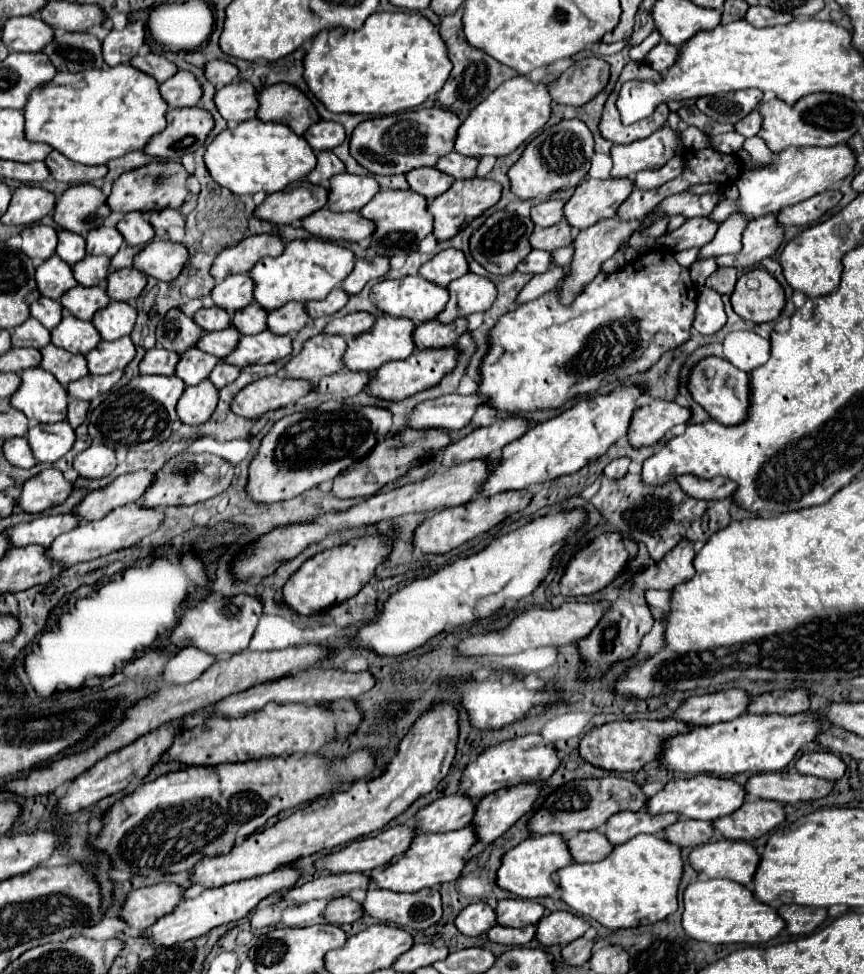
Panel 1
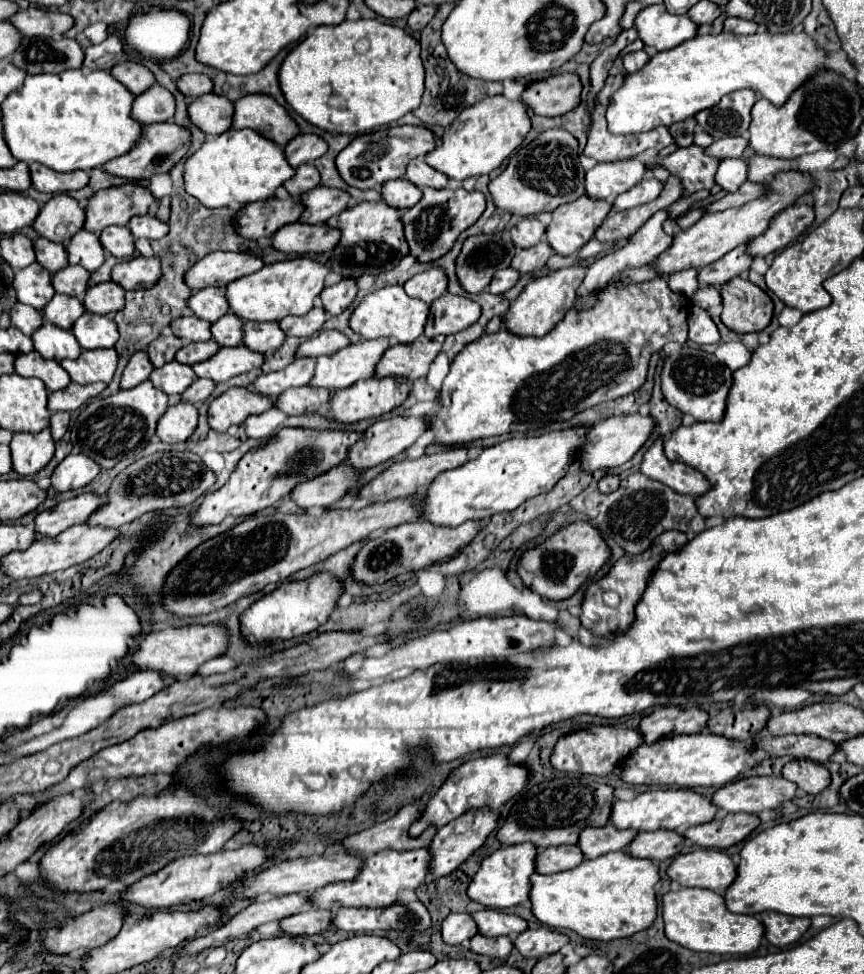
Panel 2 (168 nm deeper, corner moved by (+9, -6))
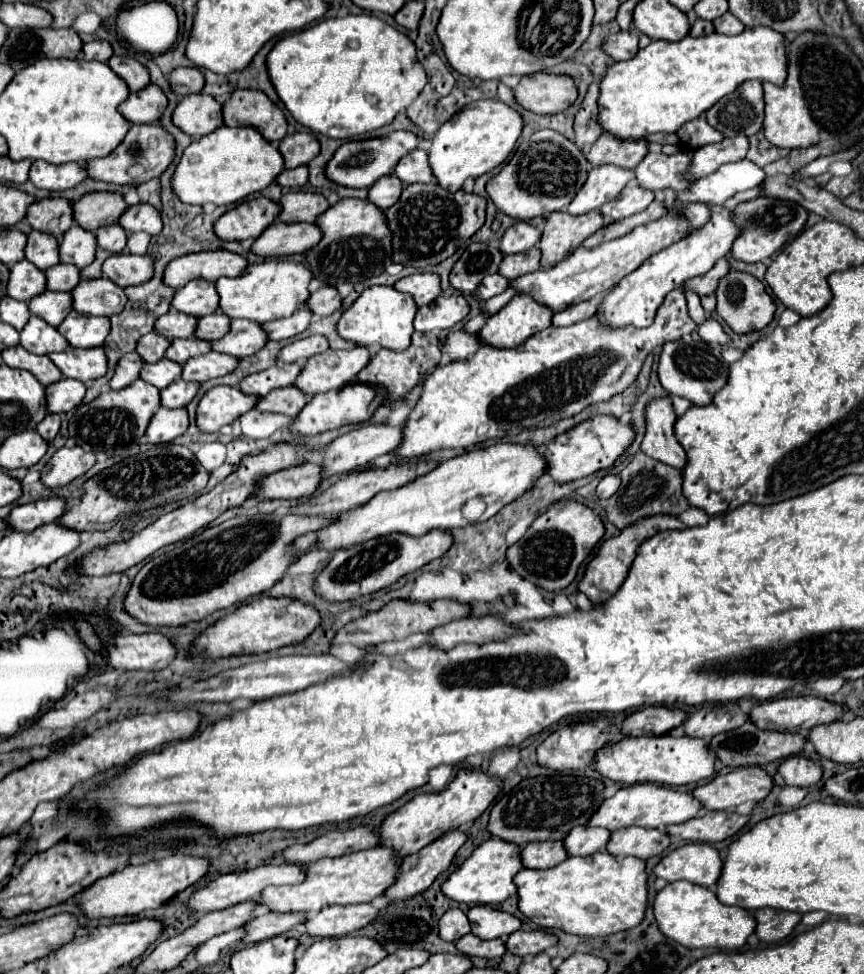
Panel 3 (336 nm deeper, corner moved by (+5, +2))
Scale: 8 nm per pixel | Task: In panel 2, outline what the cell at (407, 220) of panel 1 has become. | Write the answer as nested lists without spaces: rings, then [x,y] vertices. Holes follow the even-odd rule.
[[[361,202],[341,214],[329,218],[325,224],[337,228],[341,238],[331,252],[331,272],[341,278],[359,278],[363,274],[381,274],[407,256],[407,242],[403,240],[403,224],[399,224],[399,210],[383,202]]]

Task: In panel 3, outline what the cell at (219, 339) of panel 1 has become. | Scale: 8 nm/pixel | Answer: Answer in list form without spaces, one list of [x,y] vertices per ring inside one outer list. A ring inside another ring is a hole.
[[[179,338],[173,340],[171,346],[165,352],[165,358],[175,360],[179,364],[185,364],[189,358],[197,354],[207,354],[211,350],[211,344],[205,340],[195,340],[195,338]]]

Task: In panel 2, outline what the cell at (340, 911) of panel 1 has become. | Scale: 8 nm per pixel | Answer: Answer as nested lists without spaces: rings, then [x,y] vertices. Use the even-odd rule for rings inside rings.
[[[309,908],[305,912],[297,912],[293,916],[287,916],[279,922],[279,930],[289,936],[311,936],[327,928],[331,922],[331,912],[319,912],[315,908]]]

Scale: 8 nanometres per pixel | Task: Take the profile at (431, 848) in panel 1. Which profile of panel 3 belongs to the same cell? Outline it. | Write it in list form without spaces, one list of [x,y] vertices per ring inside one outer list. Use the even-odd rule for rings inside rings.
[[[383,846],[359,850],[339,858],[323,858],[319,862],[307,864],[307,880],[303,884],[265,888],[257,902],[277,912],[319,912],[319,908],[325,908],[329,904],[371,902],[381,896],[391,884],[395,884],[399,874],[399,862],[403,862],[403,858],[395,858],[395,852]]]

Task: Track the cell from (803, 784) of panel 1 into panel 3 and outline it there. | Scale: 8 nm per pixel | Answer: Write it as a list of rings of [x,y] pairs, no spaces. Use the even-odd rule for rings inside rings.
[[[739,768],[697,786],[693,796],[707,810],[729,810],[747,800],[763,800],[773,790],[771,776],[761,768]]]

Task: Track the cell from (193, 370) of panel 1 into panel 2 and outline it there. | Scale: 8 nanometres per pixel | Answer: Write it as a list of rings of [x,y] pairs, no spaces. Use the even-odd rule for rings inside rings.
[[[173,360],[163,368],[155,368],[149,380],[157,390],[163,390],[167,396],[177,396],[195,380],[195,374],[191,372],[191,366],[185,366]]]

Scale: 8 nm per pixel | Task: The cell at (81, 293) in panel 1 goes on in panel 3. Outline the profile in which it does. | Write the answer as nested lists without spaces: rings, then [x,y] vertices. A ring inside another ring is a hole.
[[[43,292],[29,302],[29,308],[35,316],[47,320],[51,326],[59,326],[71,312],[71,294],[69,292]]]

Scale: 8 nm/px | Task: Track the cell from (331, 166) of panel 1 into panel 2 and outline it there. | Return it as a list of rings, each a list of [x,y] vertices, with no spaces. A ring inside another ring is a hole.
[[[303,164],[303,166],[299,166],[295,170],[293,178],[289,178],[283,186],[293,198],[297,198],[297,196],[309,192],[311,188],[319,186],[319,172],[317,172],[317,168],[313,164]]]

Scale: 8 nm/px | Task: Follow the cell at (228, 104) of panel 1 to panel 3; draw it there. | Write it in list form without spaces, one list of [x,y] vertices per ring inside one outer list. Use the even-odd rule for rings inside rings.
[[[209,94],[185,96],[173,112],[175,124],[189,136],[205,136],[223,126],[223,104]]]

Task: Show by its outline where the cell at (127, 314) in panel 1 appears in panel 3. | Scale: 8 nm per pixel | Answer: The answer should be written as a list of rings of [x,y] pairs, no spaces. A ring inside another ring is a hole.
[[[71,312],[63,324],[57,328],[71,346],[93,348],[103,346],[107,332],[111,332],[111,320],[107,316],[83,316],[81,312]]]

